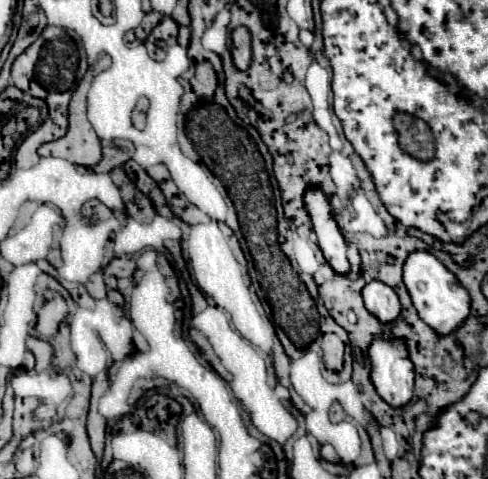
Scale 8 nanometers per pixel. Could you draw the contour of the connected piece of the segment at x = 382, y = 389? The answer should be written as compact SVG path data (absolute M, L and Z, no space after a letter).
M375 337L369 345L371 383L391 407L407 405L413 397L415 369L405 339Z

